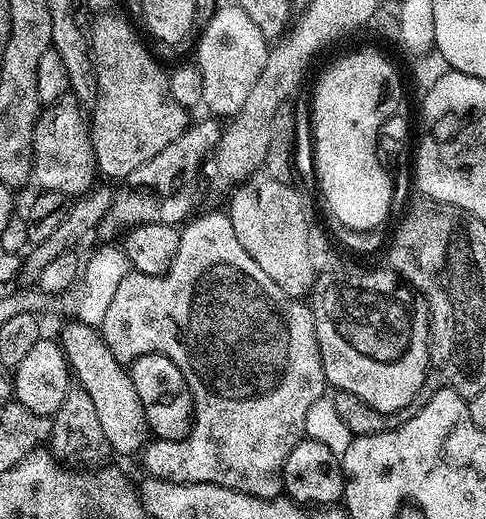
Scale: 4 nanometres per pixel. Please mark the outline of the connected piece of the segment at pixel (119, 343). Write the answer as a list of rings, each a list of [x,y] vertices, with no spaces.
[[[227,211],[212,212],[201,220],[192,218],[183,225],[178,242],[178,254],[174,254],[174,262],[168,272],[161,276],[151,276],[132,270],[124,277],[114,293],[114,300],[107,307],[105,320],[101,322],[98,331],[103,336],[106,346],[110,346],[110,354],[121,362],[131,362],[142,354],[157,352],[174,362],[178,370],[186,378],[186,386],[190,386],[192,395],[192,410],[197,421],[204,420],[204,452],[212,459],[212,464],[204,468],[203,479],[205,481],[226,486],[230,490],[238,490],[247,496],[253,496],[258,500],[274,500],[284,492],[284,467],[286,458],[298,442],[305,439],[304,427],[306,426],[306,414],[310,406],[318,402],[320,396],[325,395],[326,381],[324,379],[324,367],[320,357],[320,347],[316,341],[316,320],[312,317],[311,307],[303,299],[286,294],[278,282],[274,282],[267,276],[266,270],[242,250],[242,242],[238,242],[238,234],[234,234],[234,226],[230,222]]]

